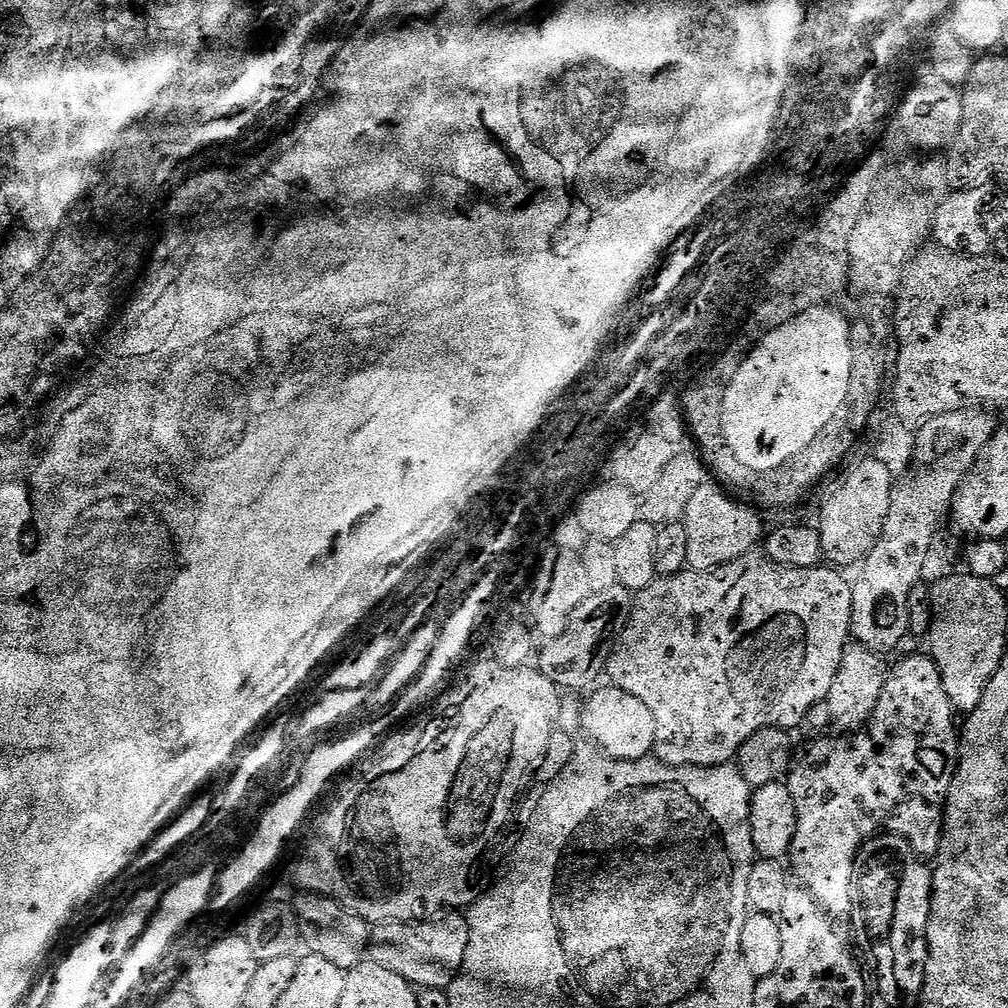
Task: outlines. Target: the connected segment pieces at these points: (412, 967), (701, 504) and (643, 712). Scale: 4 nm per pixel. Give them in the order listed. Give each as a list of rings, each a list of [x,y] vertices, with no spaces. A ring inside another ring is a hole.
[[[454,910],[423,923],[383,923],[375,927],[370,934],[370,959],[378,966],[386,966],[386,970],[394,970],[394,974],[402,974],[417,990],[446,990],[462,970],[466,946],[470,946],[468,917]],[[412,938],[417,938],[416,942],[403,942]]]
[[[705,482],[698,486],[694,498],[690,498],[690,506],[686,506],[682,521],[686,530],[688,568],[693,572],[713,572],[723,564],[749,555],[755,549],[752,547],[761,543],[766,532],[759,518],[757,509],[732,499],[719,484]]]
[[[615,686],[607,687],[597,687],[591,693],[593,696],[583,701],[579,727],[584,728],[603,755],[613,760],[645,759],[654,746],[654,714],[634,694],[626,694],[626,690]]]

